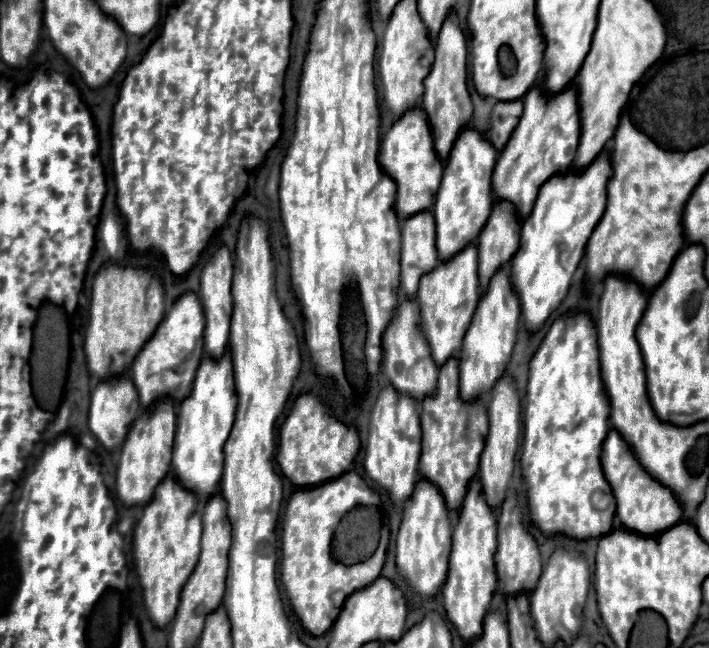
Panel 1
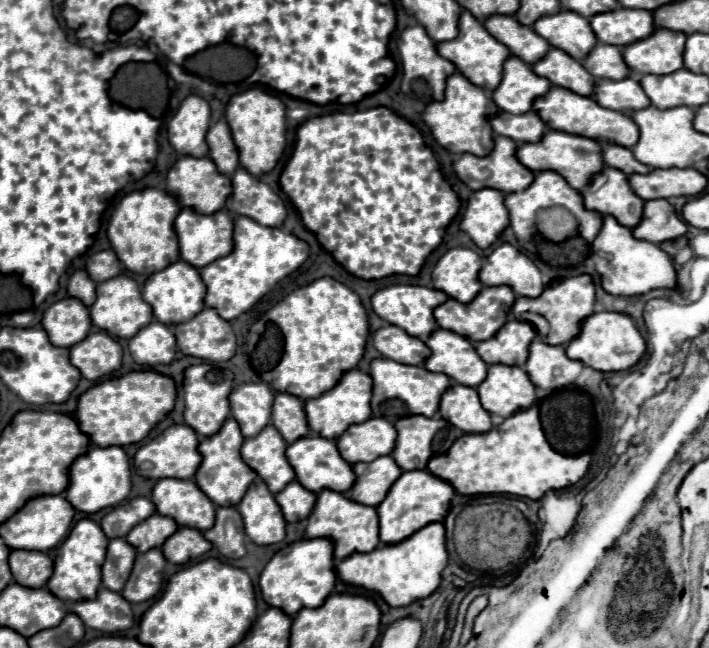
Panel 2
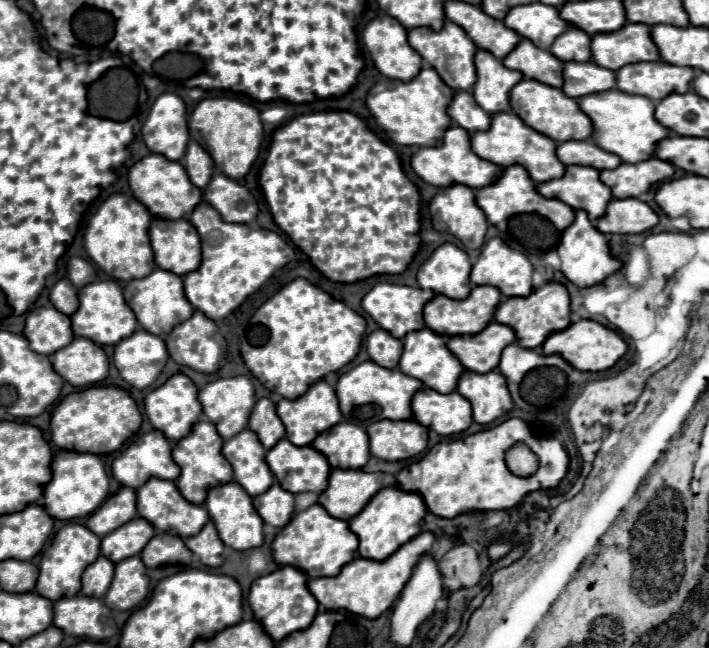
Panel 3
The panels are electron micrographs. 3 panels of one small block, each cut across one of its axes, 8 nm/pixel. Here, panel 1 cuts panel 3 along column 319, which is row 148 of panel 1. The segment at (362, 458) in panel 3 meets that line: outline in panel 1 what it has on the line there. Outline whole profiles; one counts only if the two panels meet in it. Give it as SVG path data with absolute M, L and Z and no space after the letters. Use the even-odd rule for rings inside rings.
M450 10L450 14L446 16L446 20L438 32L436 58L430 68L430 74L424 80L424 96L422 96L422 108L428 114L434 148L440 154L444 164L448 160L448 154L452 150L452 144L454 144L460 128L472 120L472 102L470 102L468 84L466 84L466 76L468 76L466 74L466 58L468 58L466 36L458 26L456 10Z

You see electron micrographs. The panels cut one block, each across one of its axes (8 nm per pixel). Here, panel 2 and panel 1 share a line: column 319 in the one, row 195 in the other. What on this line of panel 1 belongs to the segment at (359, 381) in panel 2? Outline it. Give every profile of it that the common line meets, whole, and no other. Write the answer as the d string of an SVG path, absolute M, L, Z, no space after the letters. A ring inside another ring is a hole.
M420 106L404 112L390 126L390 130L386 132L386 136L382 140L378 160L380 160L382 168L386 170L386 174L392 176L398 186L396 212L400 218L408 218L408 216L432 206L434 196L440 186L440 180L442 180L442 162L434 150L434 140L432 140L428 116Z

